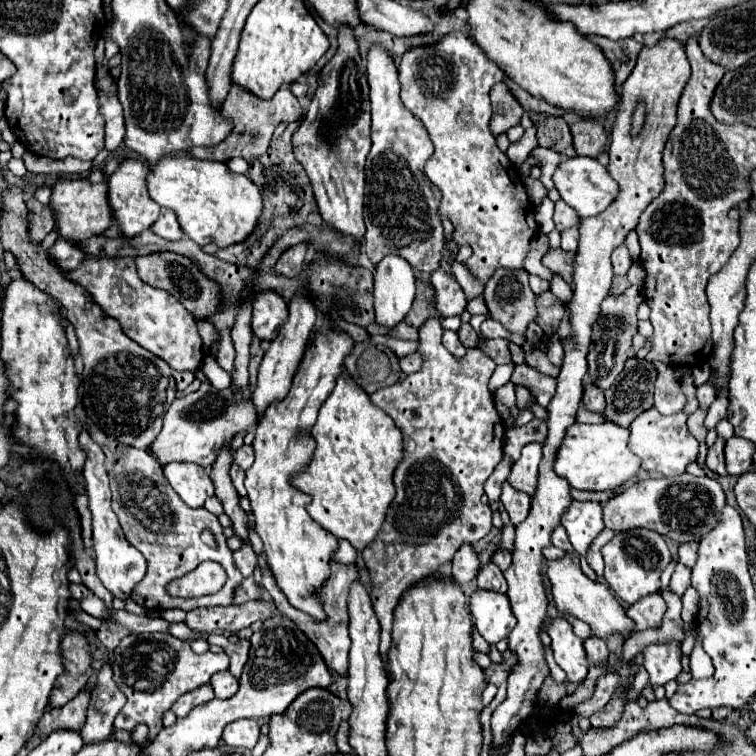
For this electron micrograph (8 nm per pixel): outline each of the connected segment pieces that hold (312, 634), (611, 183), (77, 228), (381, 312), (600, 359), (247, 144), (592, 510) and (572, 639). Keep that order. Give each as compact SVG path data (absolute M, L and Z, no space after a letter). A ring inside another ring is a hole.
M260 554L258 556L258 566L262 570L262 586L274 598L274 604L276 604L278 612L284 614L284 616L288 616L292 622L296 622L296 626L300 626L300 630L316 644L316 648L320 650L320 654L326 660L326 664L330 666L330 670L334 670L338 674L346 674L346 670L348 670L346 662L348 662L348 652L350 652L350 636L348 636L348 622L350 622L348 594L350 594L352 582L358 578L356 568L352 566L352 574L346 574L346 578L336 578L336 580L326 580L324 582L322 592L320 592L320 600L322 600L326 618L324 620L314 620L314 618L310 618L310 614L306 614L302 610L290 608L290 602L286 602L286 596L282 594L282 590L278 590L278 584L274 582L274 576L270 574L270 568L268 568L268 562L266 562L266 554Z
M574 156L574 158L566 158L564 162L560 162L560 166L554 172L554 186L564 198L564 202L572 206L580 218L600 214L614 202L614 198L620 192L618 182L610 178L608 170L596 158L588 158L588 156Z
M60 180L54 184L50 208L58 222L60 236L74 242L102 234L114 222L114 214L110 214L110 204L106 202L106 180L100 184L92 184L88 180Z
M398 256L378 262L374 274L374 312L376 322L392 328L410 312L416 294L416 278L410 264Z
M630 286L620 296L608 296L602 302L602 316L594 324L592 346L590 346L590 354L588 354L588 366L590 366L588 376L592 378L594 386L608 390L608 386L614 382L614 378L622 372L624 362L628 358L628 350L632 346L632 336L636 334L636 322L638 322L636 308L642 300L644 300L642 288Z
M232 82L232 88L224 100L222 112L226 114L226 118L230 118L234 122L234 130L226 136L226 140L222 140L218 146L212 148L212 160L226 162L234 156L240 156L250 162L268 150L268 144L270 144L272 134L278 124L298 120L304 110L302 110L298 98L288 88L278 90L274 94L274 98L270 98L270 100L262 100L262 98L254 98L254 94L250 94L248 90L242 90L242 86Z
M572 502L562 516L562 526L568 532L568 538L578 554L586 554L590 542L604 528L602 506L600 502Z
M564 618L552 620L548 634L552 638L552 652L556 664L566 672L568 682L580 684L588 674L588 660L584 646L578 636L574 636L572 626Z

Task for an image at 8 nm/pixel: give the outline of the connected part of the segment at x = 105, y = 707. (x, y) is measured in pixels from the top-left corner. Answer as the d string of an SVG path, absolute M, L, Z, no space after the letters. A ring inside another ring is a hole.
M104 666L98 674L98 682L92 690L90 706L86 724L80 730L80 736L86 744L96 744L108 738L114 730L114 718L122 710L126 702L126 696L116 688L116 682L112 680L112 668Z

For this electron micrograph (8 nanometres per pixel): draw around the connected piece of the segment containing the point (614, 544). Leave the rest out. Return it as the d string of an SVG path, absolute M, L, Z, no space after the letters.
M638 528L638 530L626 530L622 534L616 534L604 548L602 556L606 562L604 578L608 586L614 590L614 594L624 600L626 604L634 604L638 598L658 592L660 590L660 574L672 560L666 540L656 534L654 530Z

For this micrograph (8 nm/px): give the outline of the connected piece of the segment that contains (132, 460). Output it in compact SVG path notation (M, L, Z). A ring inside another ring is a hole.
M126 448L122 456L118 458L114 470L110 472L110 488L112 488L112 508L118 514L118 520L122 524L122 530L126 534L126 540L138 548L144 558L148 560L148 572L134 588L132 600L148 610L166 610L166 608L182 608L192 610L200 606L228 606L234 600L236 588L242 584L244 576L234 564L232 550L226 544L226 536L222 532L222 526L214 514L210 514L206 508L190 508L186 506L180 496L174 492L174 488L166 482L166 476L162 474L162 466L154 456L150 456L144 450L138 448ZM204 528L210 528L216 538L220 540L220 548L212 550L200 540L200 532ZM214 560L224 566L228 580L224 588L216 594L202 596L202 598L176 598L170 596L166 586L194 570L200 562Z

